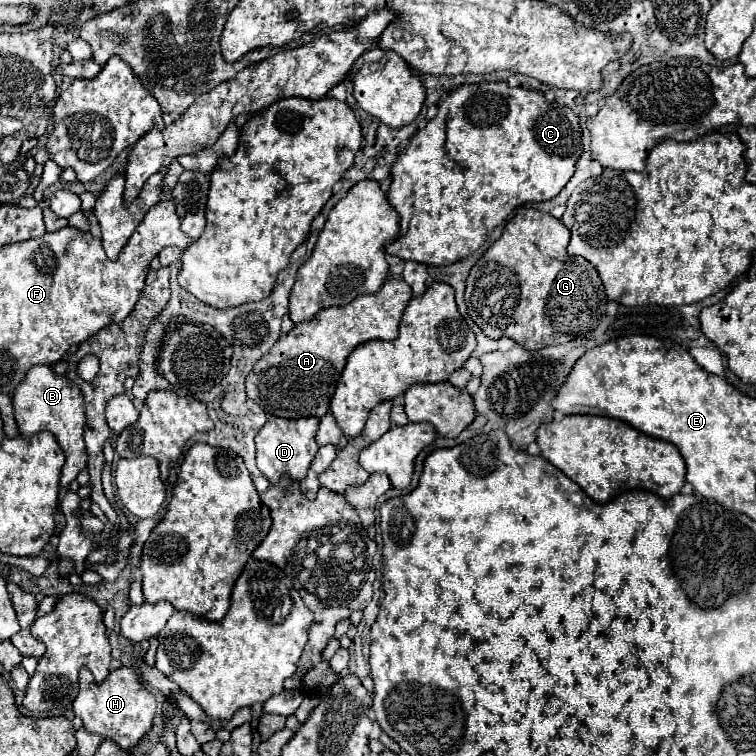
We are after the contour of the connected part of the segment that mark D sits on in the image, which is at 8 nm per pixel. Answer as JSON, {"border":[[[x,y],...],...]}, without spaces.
{"border":[[[278,416],[268,418],[268,422],[256,436],[256,452],[258,452],[256,460],[260,472],[270,480],[270,484],[276,484],[282,474],[290,474],[296,480],[302,480],[306,476],[306,470],[318,452],[318,444],[314,438],[318,426],[320,426],[318,418],[298,418],[298,420],[286,420]]]}

